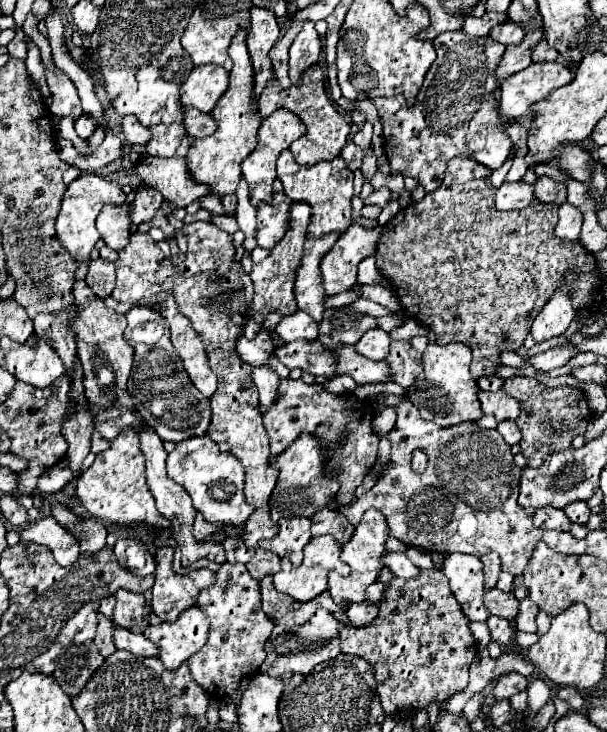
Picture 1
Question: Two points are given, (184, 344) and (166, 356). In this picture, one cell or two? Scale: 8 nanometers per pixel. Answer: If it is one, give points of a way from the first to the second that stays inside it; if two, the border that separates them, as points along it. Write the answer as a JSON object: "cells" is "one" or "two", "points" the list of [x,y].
{"cells":"two","points":[[158,309],[169,325],[172,347],[179,353],[185,370],[189,373],[195,388],[203,396],[209,398]]}

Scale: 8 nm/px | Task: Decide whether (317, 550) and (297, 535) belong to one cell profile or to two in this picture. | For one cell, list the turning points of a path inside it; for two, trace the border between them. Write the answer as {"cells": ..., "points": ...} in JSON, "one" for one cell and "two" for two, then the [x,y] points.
{"cells":"two","points":[[282,559],[289,559],[291,564],[299,567],[303,563],[304,549],[307,547],[307,544],[310,544],[312,537]]}

